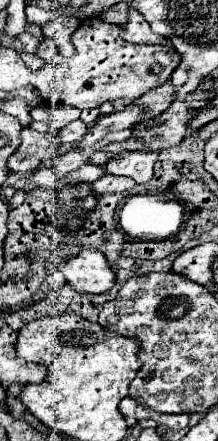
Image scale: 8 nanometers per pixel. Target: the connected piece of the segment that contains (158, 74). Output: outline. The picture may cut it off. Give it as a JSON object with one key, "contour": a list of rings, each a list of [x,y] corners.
{"contour":[[[84,18],[72,34],[74,55],[67,58],[60,54],[58,46],[44,38],[37,55],[46,60],[44,68],[32,72],[32,86],[38,88],[46,106],[68,104],[74,108],[98,108],[102,102],[124,98],[126,104],[140,98],[146,90],[170,80],[170,74],[182,62],[182,54],[174,48],[166,50],[162,44],[130,44],[120,36],[116,24],[108,24],[100,18]]]}

